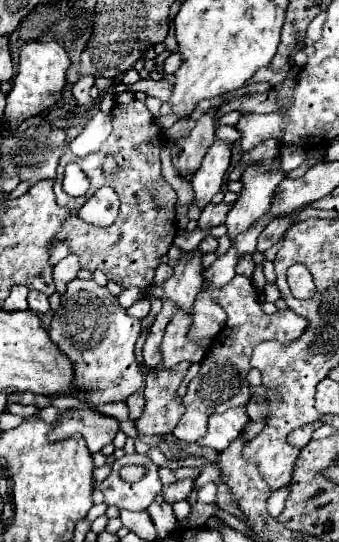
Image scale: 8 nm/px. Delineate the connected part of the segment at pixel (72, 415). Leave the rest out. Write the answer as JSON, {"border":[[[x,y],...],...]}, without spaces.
{"border":[[[74,409],[60,417],[56,429],[50,431],[50,441],[60,441],[72,433],[80,433],[86,439],[90,453],[98,453],[102,447],[112,443],[118,429],[120,423],[114,417],[106,417],[90,409]]]}

